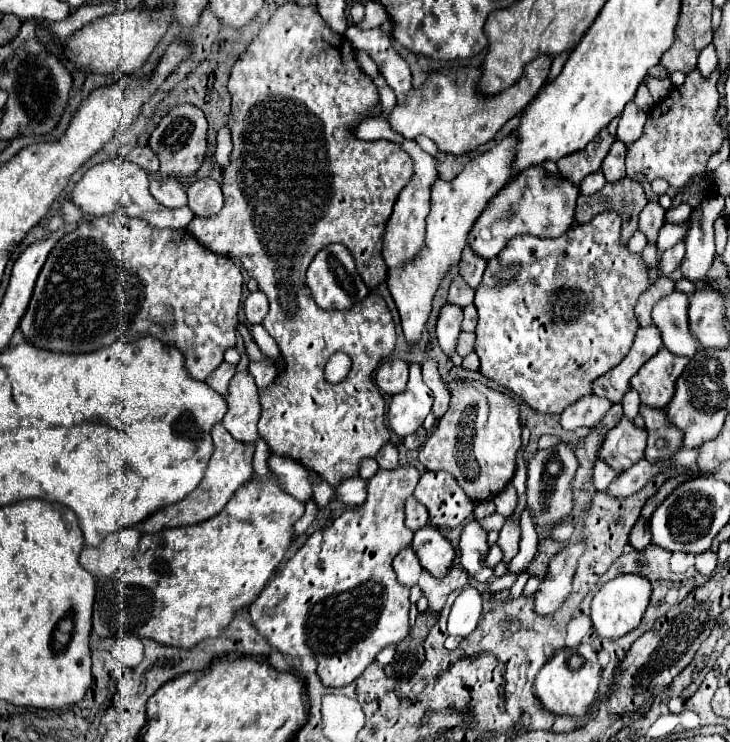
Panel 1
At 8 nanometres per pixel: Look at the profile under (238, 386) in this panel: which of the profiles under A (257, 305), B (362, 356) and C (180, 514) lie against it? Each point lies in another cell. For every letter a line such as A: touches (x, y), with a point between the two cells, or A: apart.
A: apart
B: touches (260, 411)
C: touches (233, 436)

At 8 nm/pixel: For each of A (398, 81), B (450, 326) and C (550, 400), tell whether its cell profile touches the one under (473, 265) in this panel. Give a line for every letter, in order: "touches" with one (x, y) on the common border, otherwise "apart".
A: apart
B: apart
C: touches (482, 275)

